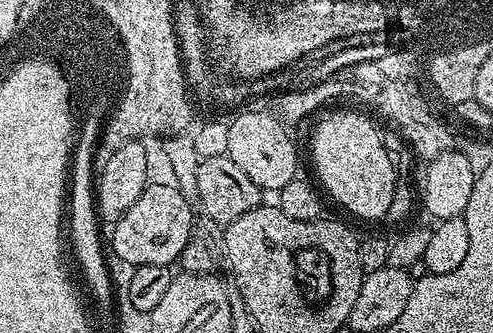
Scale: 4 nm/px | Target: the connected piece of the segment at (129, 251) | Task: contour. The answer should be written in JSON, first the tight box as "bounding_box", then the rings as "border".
{"bounding_box":[112,184,192,267],"border":[[[148,184],[143,195],[112,226],[113,253],[129,267],[138,265],[172,266],[180,258],[183,247],[192,238],[190,208],[180,195],[176,185],[157,186]]]}

